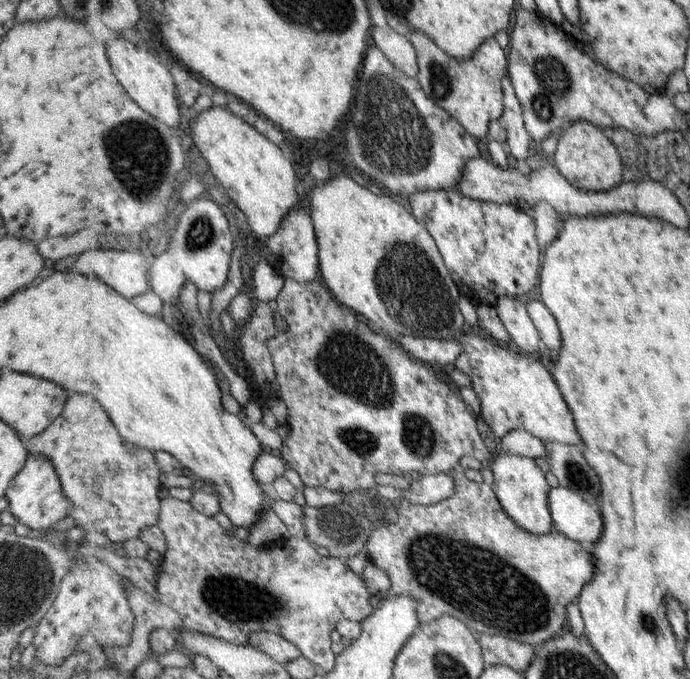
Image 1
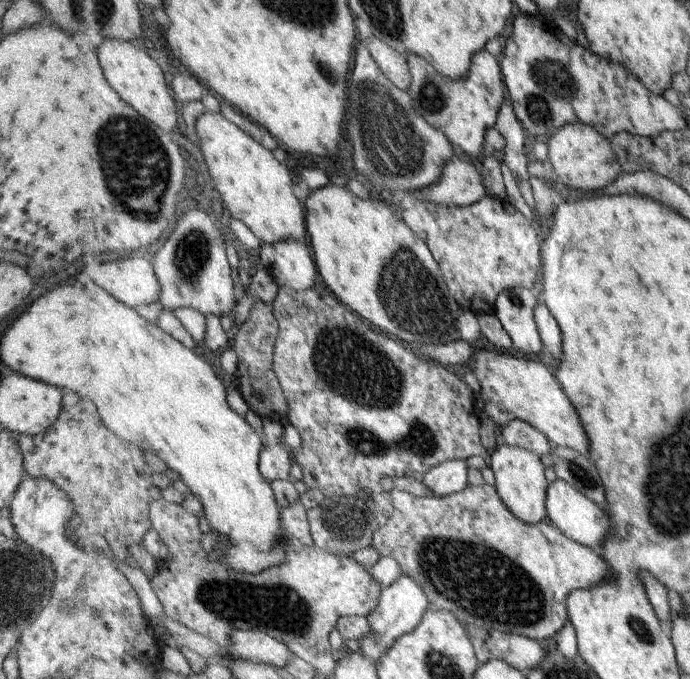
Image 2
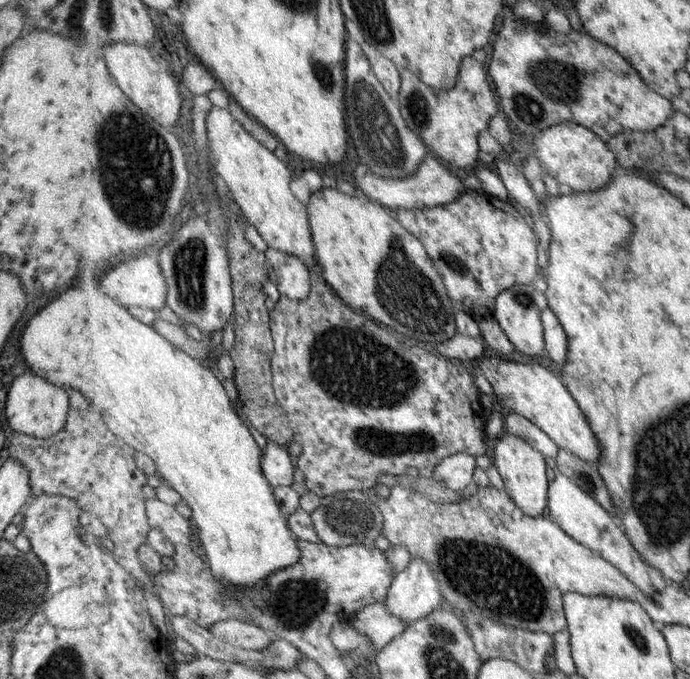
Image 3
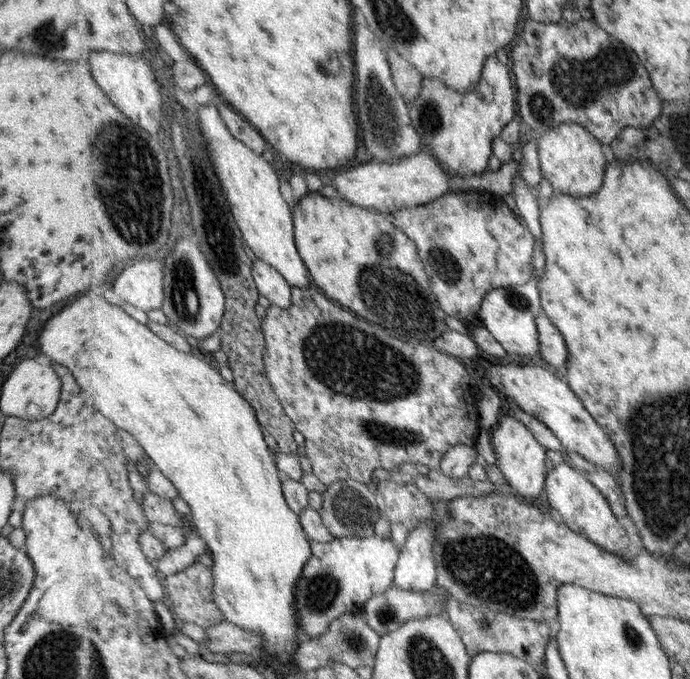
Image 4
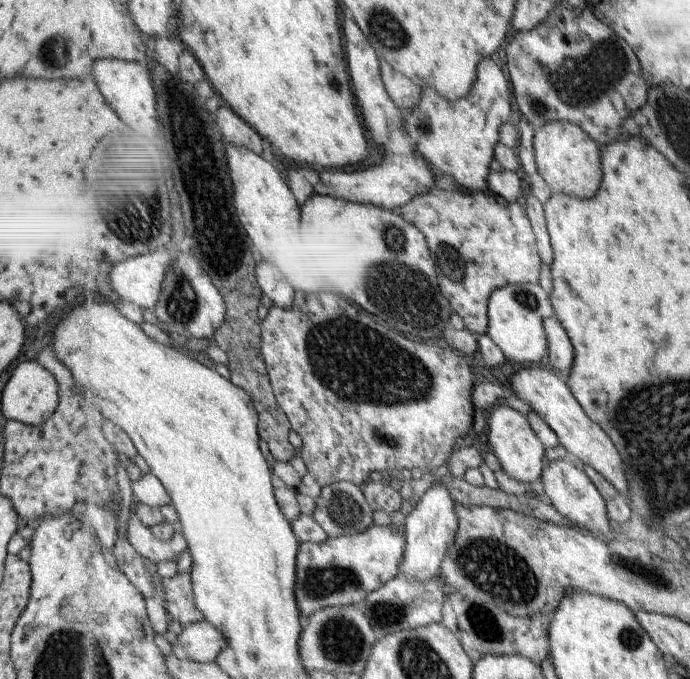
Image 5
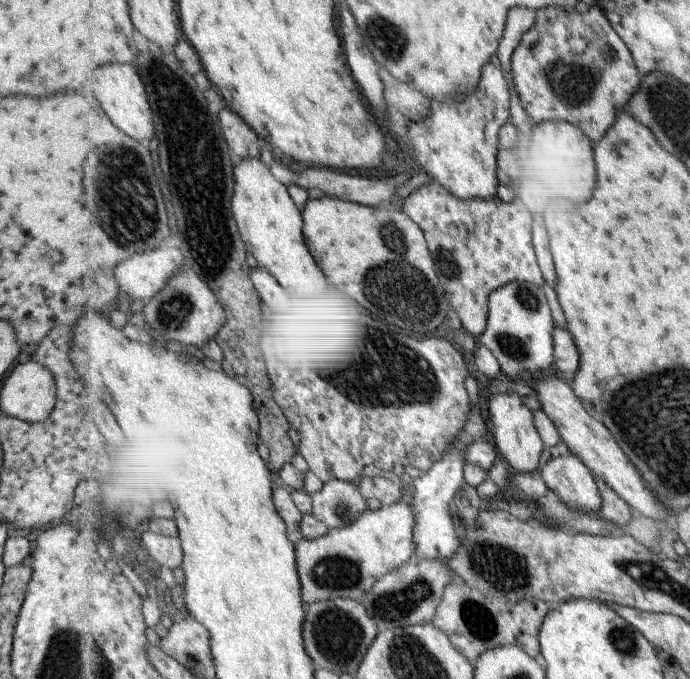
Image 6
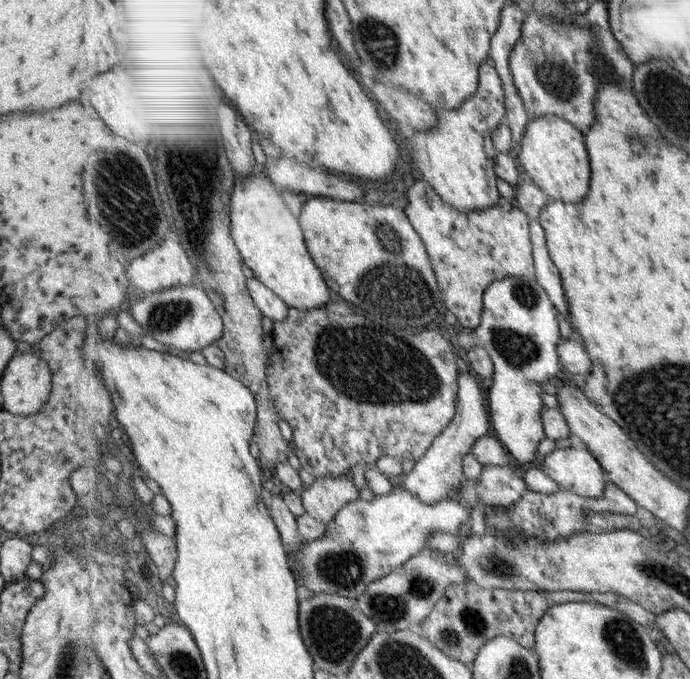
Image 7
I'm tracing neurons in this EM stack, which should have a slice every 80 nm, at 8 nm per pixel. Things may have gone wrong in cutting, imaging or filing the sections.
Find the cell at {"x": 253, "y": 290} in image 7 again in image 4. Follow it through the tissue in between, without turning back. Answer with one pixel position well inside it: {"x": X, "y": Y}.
{"x": 273, "y": 284}

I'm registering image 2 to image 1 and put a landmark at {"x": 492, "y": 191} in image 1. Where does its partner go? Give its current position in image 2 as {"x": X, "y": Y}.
{"x": 491, "y": 196}

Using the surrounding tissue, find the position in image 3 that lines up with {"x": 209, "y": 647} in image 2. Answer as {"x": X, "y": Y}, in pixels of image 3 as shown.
{"x": 208, "y": 643}

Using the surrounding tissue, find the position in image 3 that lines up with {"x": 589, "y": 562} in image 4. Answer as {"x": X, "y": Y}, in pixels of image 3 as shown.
{"x": 590, "y": 566}

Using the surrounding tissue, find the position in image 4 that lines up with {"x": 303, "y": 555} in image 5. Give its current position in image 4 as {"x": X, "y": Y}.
{"x": 313, "y": 554}

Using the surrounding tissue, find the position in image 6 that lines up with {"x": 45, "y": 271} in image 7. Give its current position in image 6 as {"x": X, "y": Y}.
{"x": 40, "y": 277}

